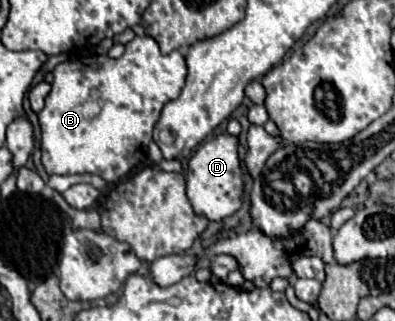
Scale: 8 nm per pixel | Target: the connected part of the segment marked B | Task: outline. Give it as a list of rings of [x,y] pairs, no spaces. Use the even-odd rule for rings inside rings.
[[[144,35],[134,37],[130,43],[126,43],[126,51],[118,59],[110,59],[108,55],[92,55],[76,61],[64,61],[54,67],[52,75],[52,89],[46,95],[44,109],[38,113],[38,123],[42,129],[42,165],[46,173],[92,173],[112,185],[134,171],[146,159],[156,119],[160,117],[164,103],[180,95],[186,79],[186,67],[184,55],[180,51],[162,55],[158,43],[152,37]]]

